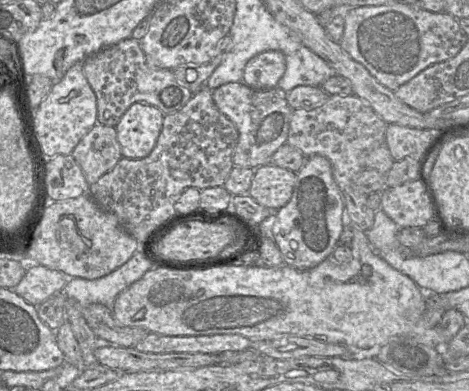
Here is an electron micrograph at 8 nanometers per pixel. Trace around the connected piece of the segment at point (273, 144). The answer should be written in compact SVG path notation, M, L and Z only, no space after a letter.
M243 81L229 82L212 90L212 97L217 108L226 115L236 126L239 139L233 154L233 164L235 167L257 168L268 164L276 150L287 143L290 129L290 119L293 108L286 98L286 91L279 87L271 89L254 89Z

